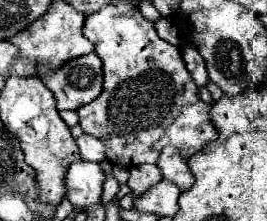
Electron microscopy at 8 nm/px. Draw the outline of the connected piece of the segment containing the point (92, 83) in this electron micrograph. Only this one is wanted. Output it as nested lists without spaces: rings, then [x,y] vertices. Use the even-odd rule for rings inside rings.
[[[96,53],[72,59],[54,73],[40,77],[56,97],[56,109],[72,109],[94,101],[102,91],[102,61]]]

